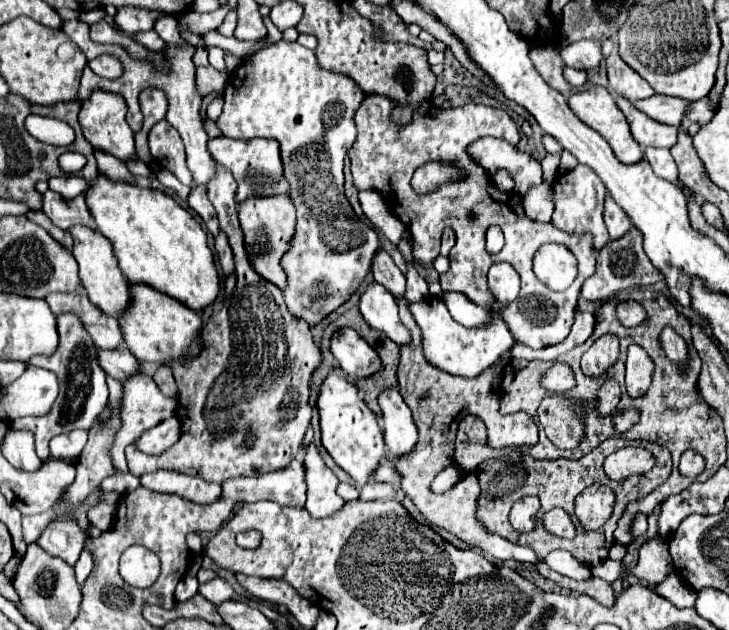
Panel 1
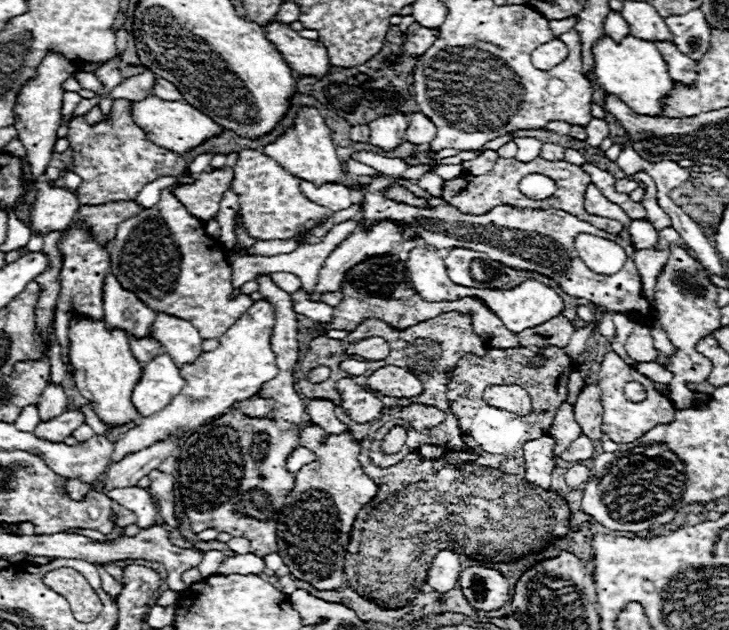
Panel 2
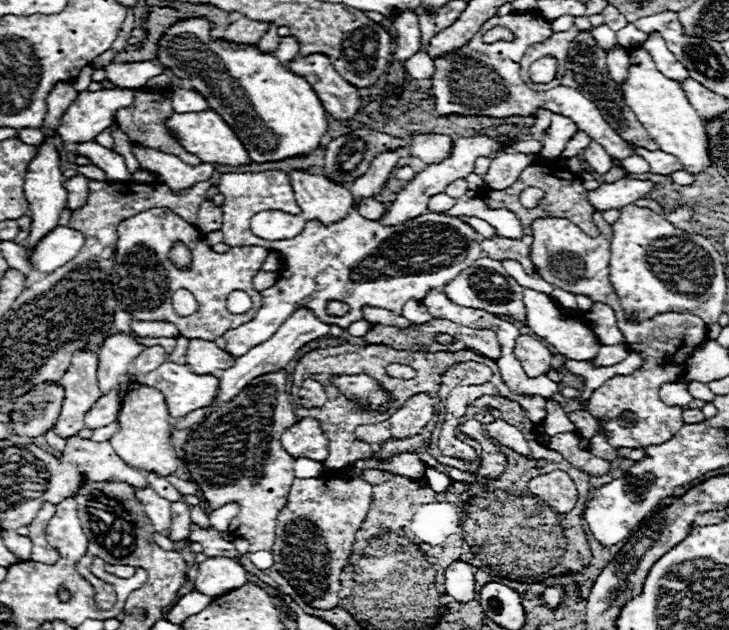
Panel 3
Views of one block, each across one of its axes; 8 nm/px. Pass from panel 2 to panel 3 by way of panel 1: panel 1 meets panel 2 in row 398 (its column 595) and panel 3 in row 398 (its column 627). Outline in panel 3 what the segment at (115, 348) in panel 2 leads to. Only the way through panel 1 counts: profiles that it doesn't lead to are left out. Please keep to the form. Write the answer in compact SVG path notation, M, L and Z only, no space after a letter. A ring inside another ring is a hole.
M130 384L126 396L122 398L122 404L126 404L126 408L122 408L122 416L118 416L116 420L120 424L120 430L110 438L110 444L114 446L118 456L122 456L126 464L136 466L140 470L152 470L160 476L174 474L180 460L176 458L170 446L170 432L172 432L168 424L170 414L162 392L146 384Z

